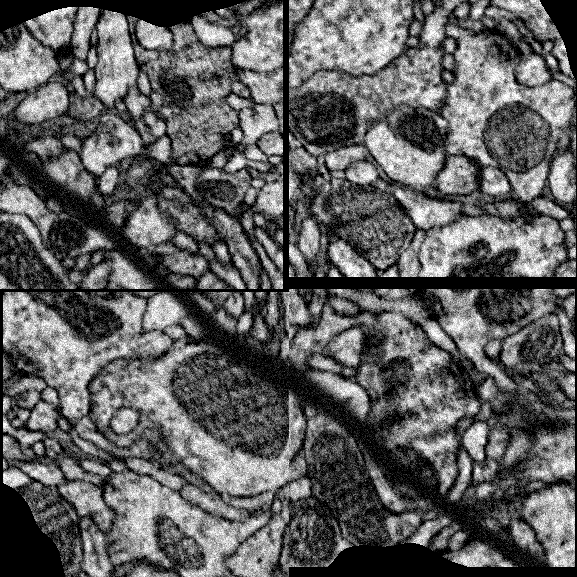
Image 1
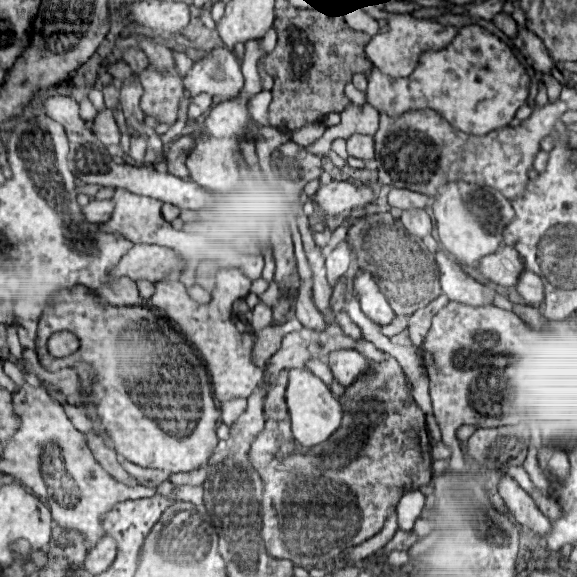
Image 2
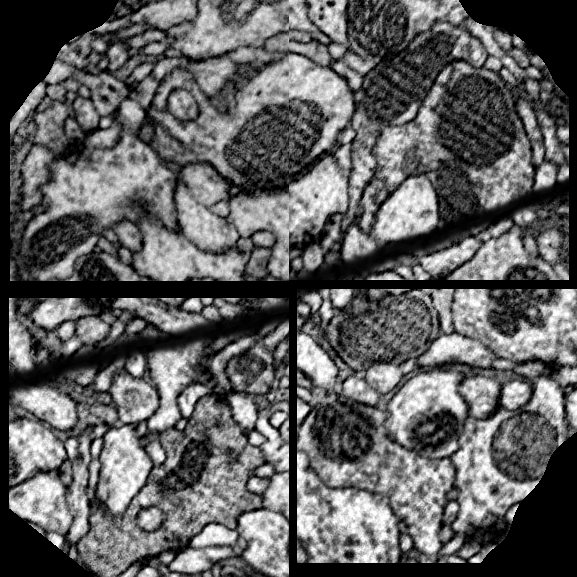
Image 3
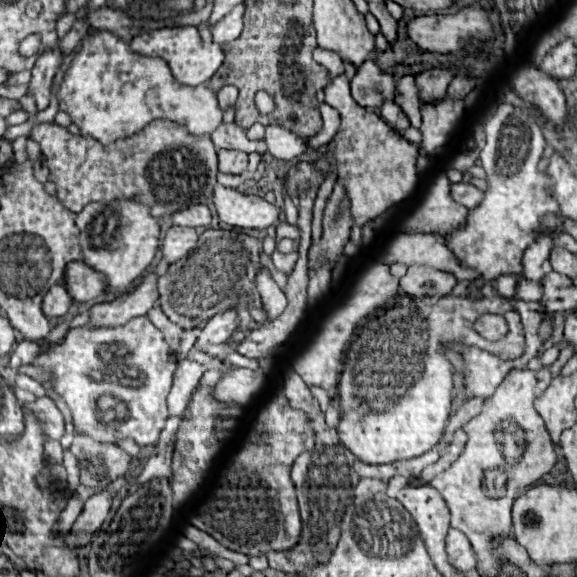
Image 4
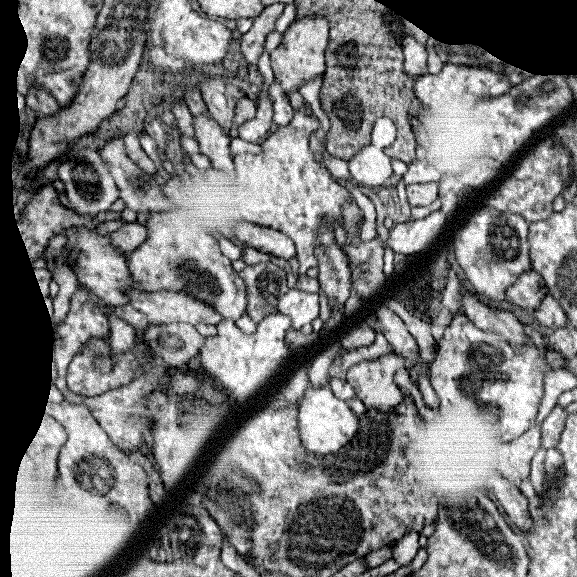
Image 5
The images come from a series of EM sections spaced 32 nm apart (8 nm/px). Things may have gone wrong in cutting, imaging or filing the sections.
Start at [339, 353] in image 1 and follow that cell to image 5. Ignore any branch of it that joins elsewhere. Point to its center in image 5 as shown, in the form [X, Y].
[373, 382]

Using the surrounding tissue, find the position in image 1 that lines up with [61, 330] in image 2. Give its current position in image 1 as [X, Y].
[117, 409]

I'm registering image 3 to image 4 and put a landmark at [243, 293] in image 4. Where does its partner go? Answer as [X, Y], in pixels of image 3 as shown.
[364, 296]

